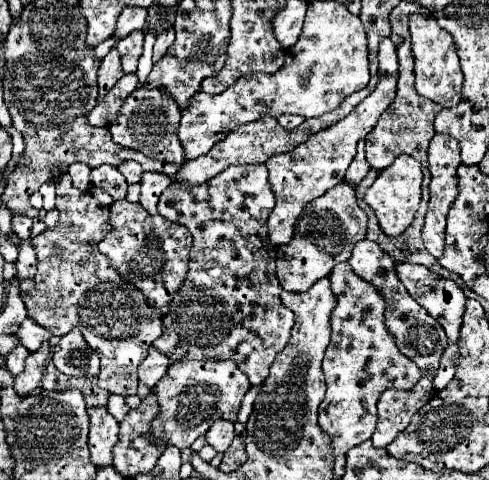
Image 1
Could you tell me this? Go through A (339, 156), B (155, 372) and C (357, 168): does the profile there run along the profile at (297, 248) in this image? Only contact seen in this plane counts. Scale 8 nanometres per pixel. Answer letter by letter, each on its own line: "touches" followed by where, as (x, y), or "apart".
A: touches (302, 212)
B: apart
C: touches (348, 183)

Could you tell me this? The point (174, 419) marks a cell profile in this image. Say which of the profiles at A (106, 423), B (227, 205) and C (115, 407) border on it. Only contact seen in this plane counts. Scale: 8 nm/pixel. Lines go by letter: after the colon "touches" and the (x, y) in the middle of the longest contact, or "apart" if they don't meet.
A: apart
B: touches (218, 359)
C: apart

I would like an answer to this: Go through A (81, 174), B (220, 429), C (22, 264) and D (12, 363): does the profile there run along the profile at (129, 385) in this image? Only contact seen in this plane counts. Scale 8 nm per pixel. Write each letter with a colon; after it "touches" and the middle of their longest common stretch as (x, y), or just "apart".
A: touches (75, 186)
B: apart
C: touches (35, 255)
D: apart

